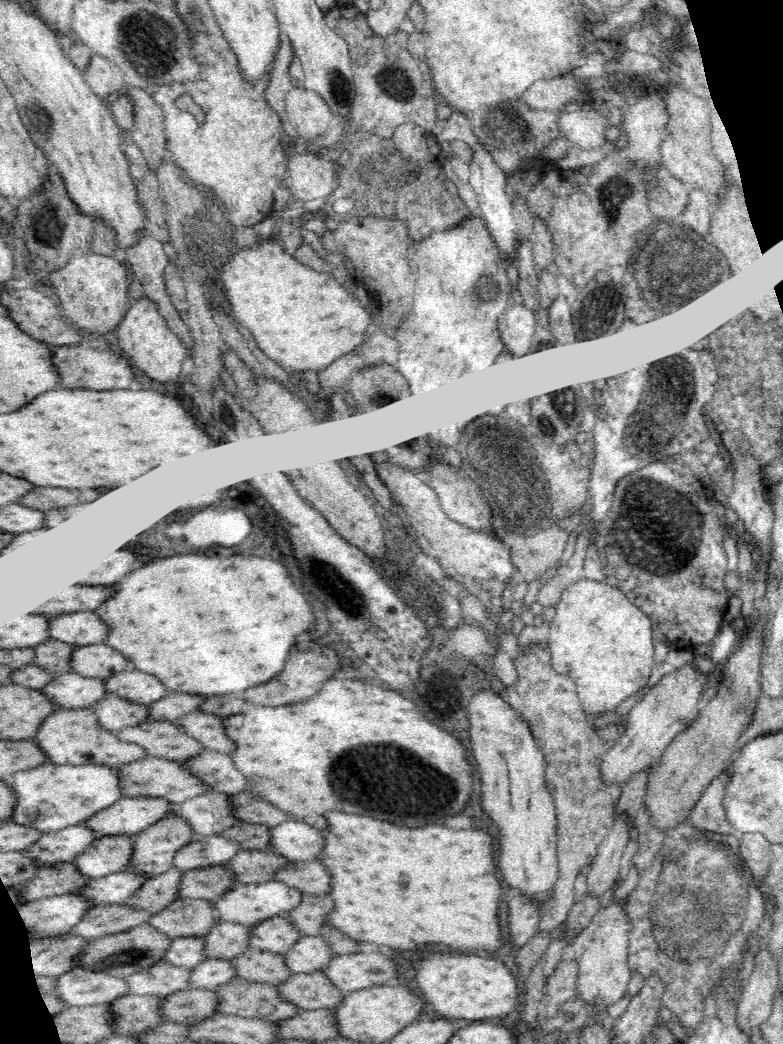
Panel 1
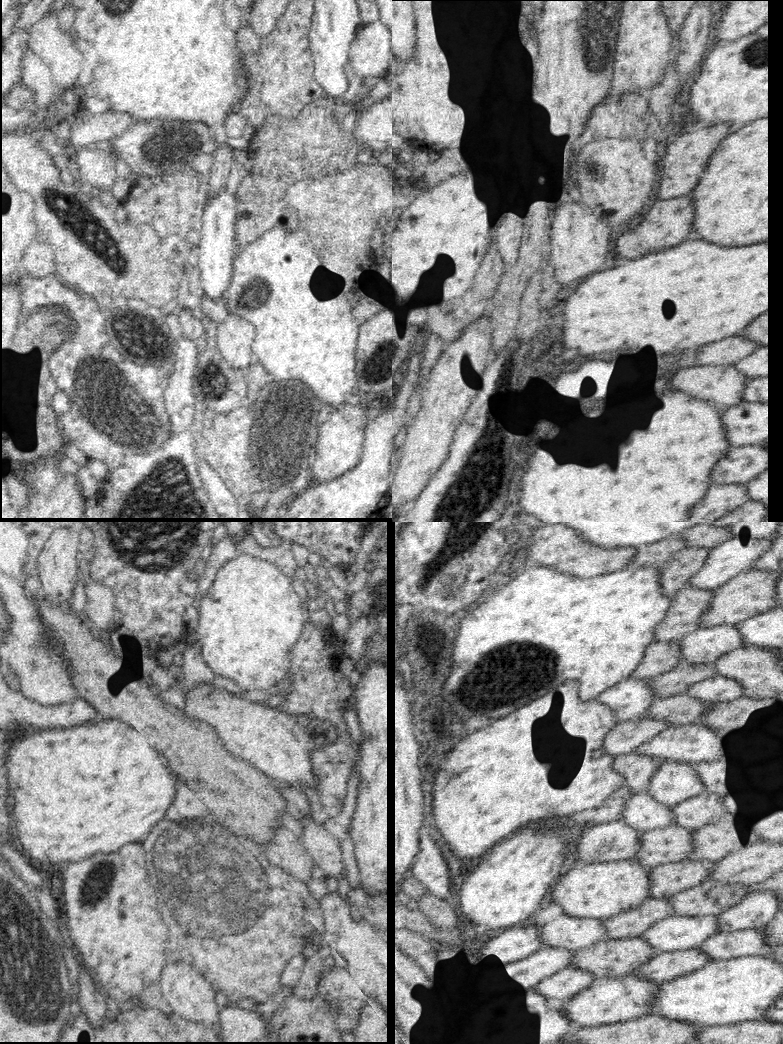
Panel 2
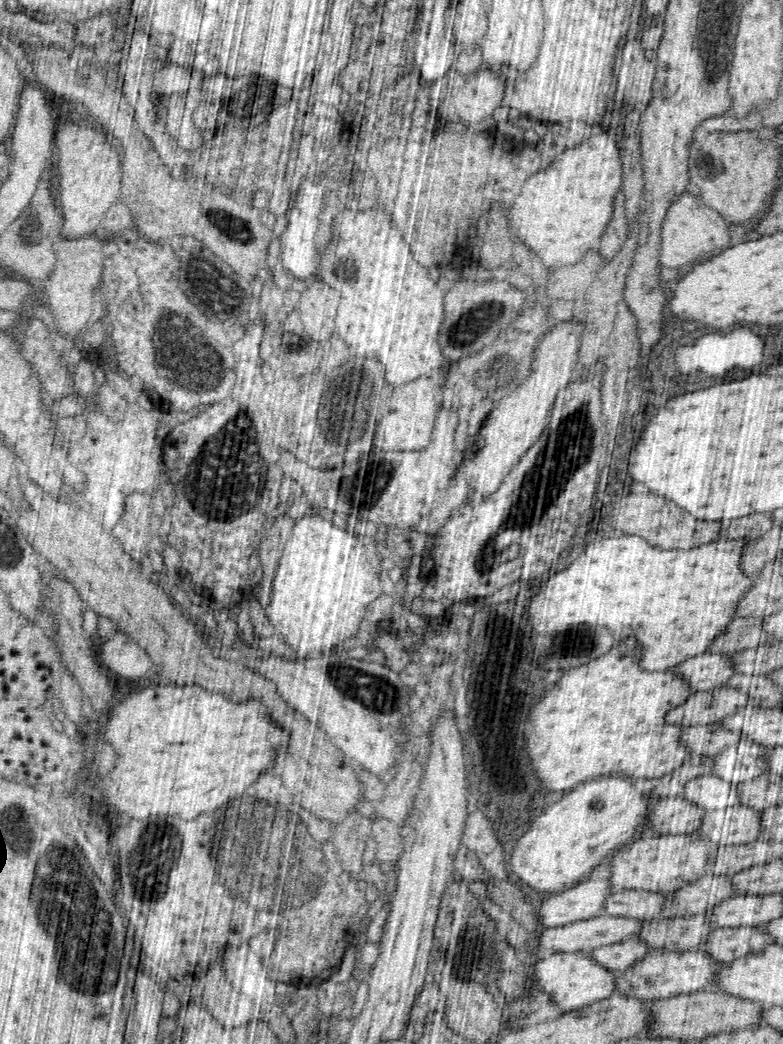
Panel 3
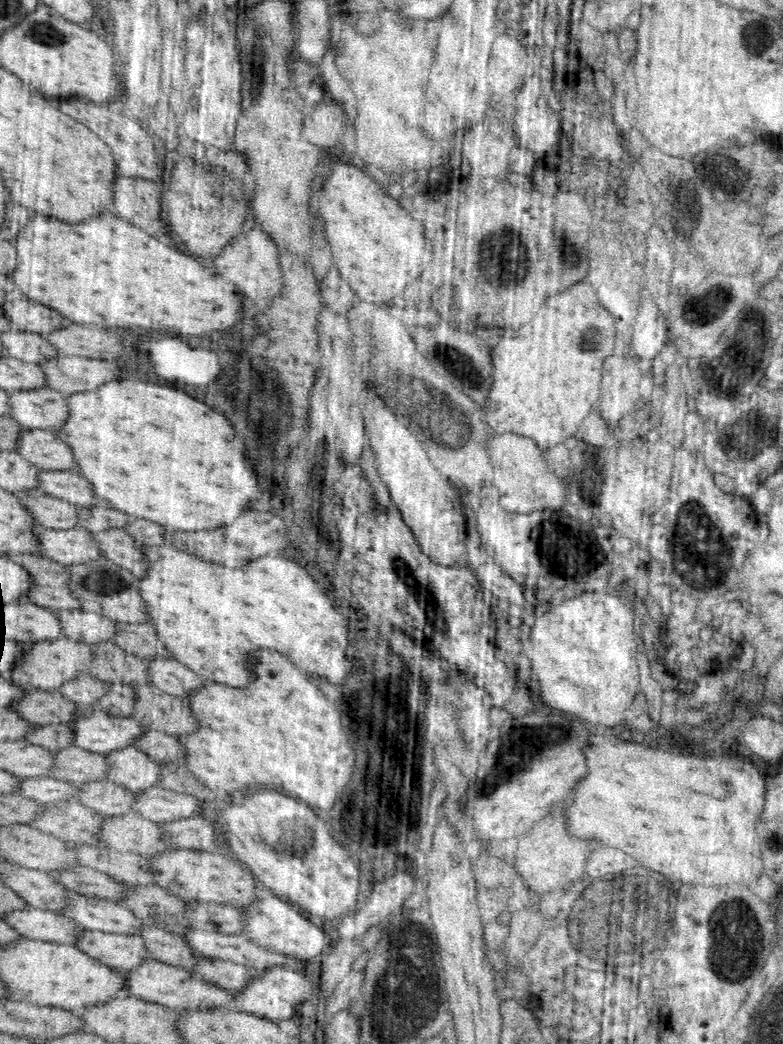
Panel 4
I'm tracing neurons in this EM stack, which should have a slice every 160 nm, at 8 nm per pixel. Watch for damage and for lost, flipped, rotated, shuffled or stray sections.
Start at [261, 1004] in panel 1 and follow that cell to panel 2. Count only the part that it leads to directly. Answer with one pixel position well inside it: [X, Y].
[711, 843]

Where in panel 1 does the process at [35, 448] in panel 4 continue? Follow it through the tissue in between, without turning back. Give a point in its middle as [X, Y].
[96, 661]

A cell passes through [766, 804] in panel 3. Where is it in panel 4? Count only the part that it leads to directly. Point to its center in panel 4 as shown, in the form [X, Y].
[105, 797]

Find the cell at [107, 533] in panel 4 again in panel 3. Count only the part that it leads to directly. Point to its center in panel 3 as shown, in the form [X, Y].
[756, 554]

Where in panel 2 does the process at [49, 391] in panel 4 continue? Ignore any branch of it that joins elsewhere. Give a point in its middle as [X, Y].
[749, 423]

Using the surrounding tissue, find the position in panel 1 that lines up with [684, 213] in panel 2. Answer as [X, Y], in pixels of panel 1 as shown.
[32, 359]

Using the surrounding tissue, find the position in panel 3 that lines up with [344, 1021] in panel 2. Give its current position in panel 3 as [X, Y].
[395, 1007]

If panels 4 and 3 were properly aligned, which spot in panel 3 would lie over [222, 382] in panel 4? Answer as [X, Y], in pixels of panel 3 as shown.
[715, 361]

